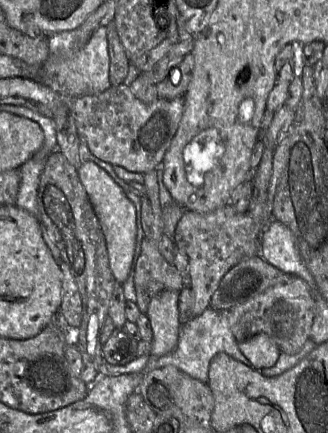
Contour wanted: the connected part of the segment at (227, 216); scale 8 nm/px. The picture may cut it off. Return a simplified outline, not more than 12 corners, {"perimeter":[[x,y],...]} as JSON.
{"perimeter":[[230,204],[186,211],[174,242],[189,258],[191,317],[263,231]]}

